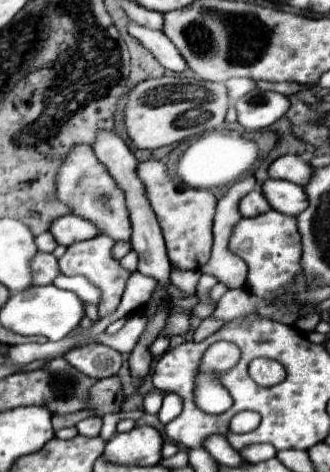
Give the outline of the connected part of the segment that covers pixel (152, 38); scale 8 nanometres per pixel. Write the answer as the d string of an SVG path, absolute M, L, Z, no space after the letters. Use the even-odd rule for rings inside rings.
M133 21L127 23L127 33L137 39L151 55L155 55L155 59L165 67L165 69L171 69L171 71L183 71L187 67L187 63L181 59L179 51L173 47L173 43L159 31L153 31L153 29L147 29L147 27L141 27Z

